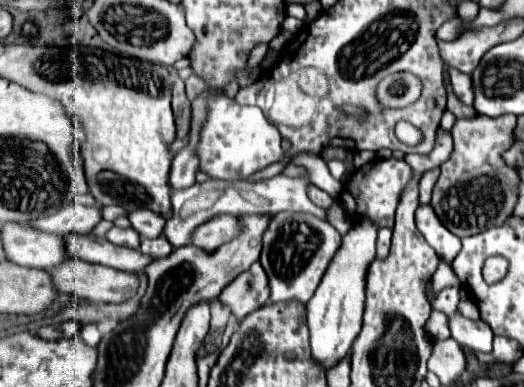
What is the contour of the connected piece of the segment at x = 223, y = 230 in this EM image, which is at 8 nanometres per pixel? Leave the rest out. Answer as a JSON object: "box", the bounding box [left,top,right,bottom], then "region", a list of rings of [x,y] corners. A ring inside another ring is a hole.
{"box":[192,215,238,251],"region":[[[216,215],[214,219],[210,219],[204,225],[194,229],[192,245],[206,249],[206,251],[214,251],[222,243],[228,243],[236,235],[238,235],[236,217],[234,215]]]}

